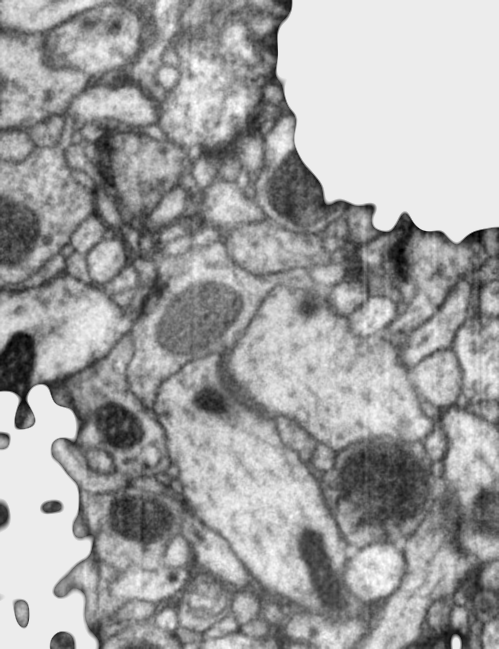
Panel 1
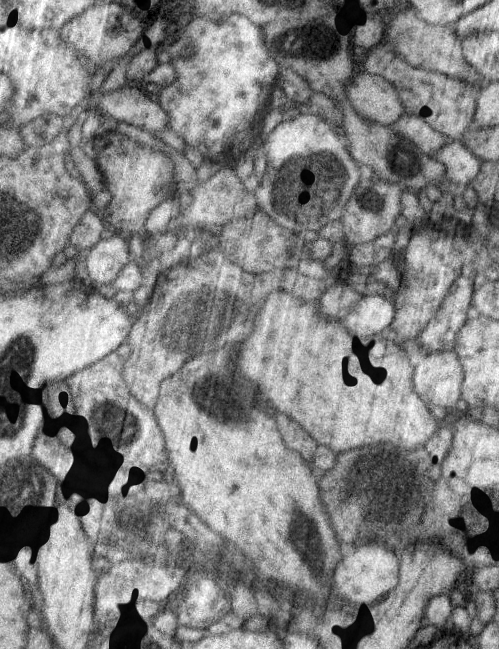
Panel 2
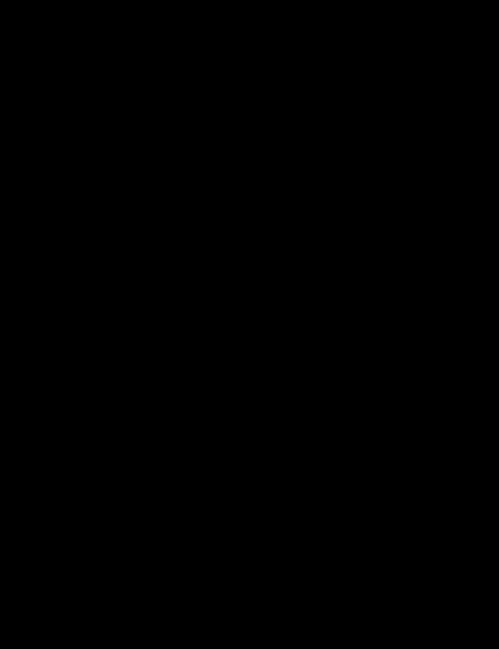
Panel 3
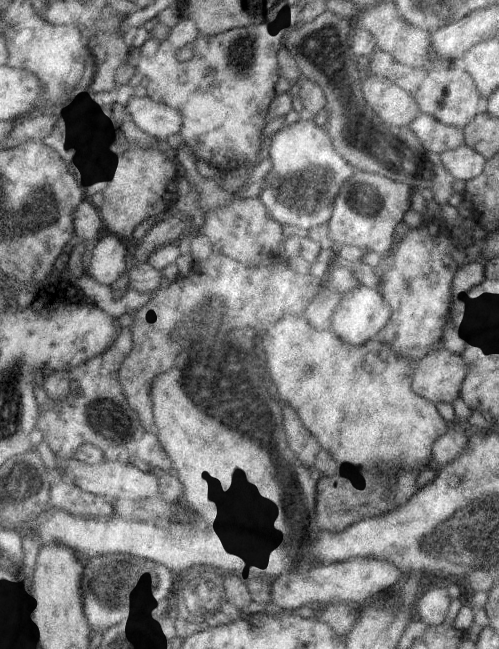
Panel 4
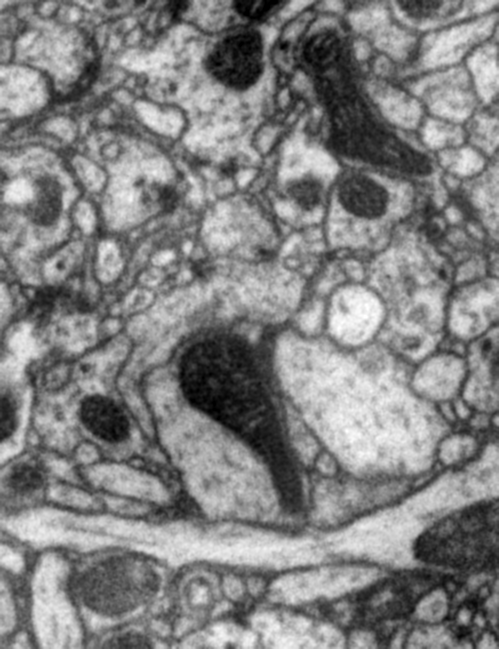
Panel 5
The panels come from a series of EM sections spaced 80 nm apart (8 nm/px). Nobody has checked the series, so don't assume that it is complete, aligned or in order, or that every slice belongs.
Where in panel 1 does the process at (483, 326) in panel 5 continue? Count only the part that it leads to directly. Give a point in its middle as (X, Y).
(498, 299)

